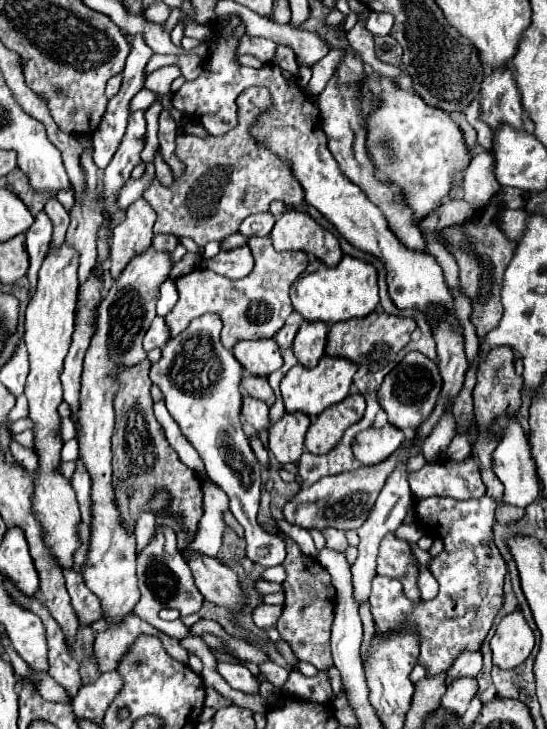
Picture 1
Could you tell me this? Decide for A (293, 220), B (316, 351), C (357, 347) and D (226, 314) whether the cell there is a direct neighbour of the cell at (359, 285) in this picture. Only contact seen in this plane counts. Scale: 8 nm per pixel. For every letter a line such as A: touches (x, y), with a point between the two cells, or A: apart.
A: touches (325, 263)
B: touches (317, 321)
C: touches (351, 319)
D: touches (293, 284)

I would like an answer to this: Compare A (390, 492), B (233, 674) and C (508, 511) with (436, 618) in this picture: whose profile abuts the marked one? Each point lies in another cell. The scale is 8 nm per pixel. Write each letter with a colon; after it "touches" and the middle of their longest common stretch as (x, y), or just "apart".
A: touches (371, 588)
B: apart
C: touches (495, 510)

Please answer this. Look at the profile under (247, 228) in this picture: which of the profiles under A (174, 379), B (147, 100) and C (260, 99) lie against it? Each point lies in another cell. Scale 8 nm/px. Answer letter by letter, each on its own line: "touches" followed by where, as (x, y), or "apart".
A: apart
B: apart
C: touches (251, 215)

